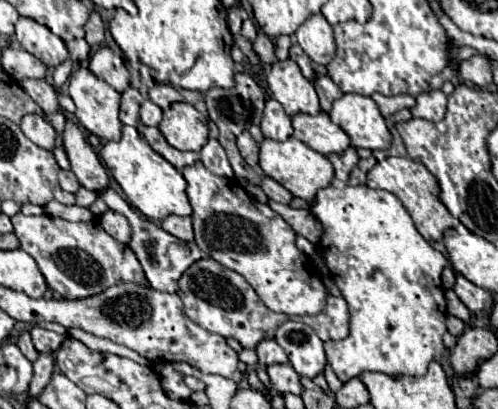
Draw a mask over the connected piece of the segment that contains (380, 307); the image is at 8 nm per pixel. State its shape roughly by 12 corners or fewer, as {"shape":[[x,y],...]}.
{"shape":[[326,187],[308,211],[348,303],[346,383],[446,351],[448,259],[402,201]]}

